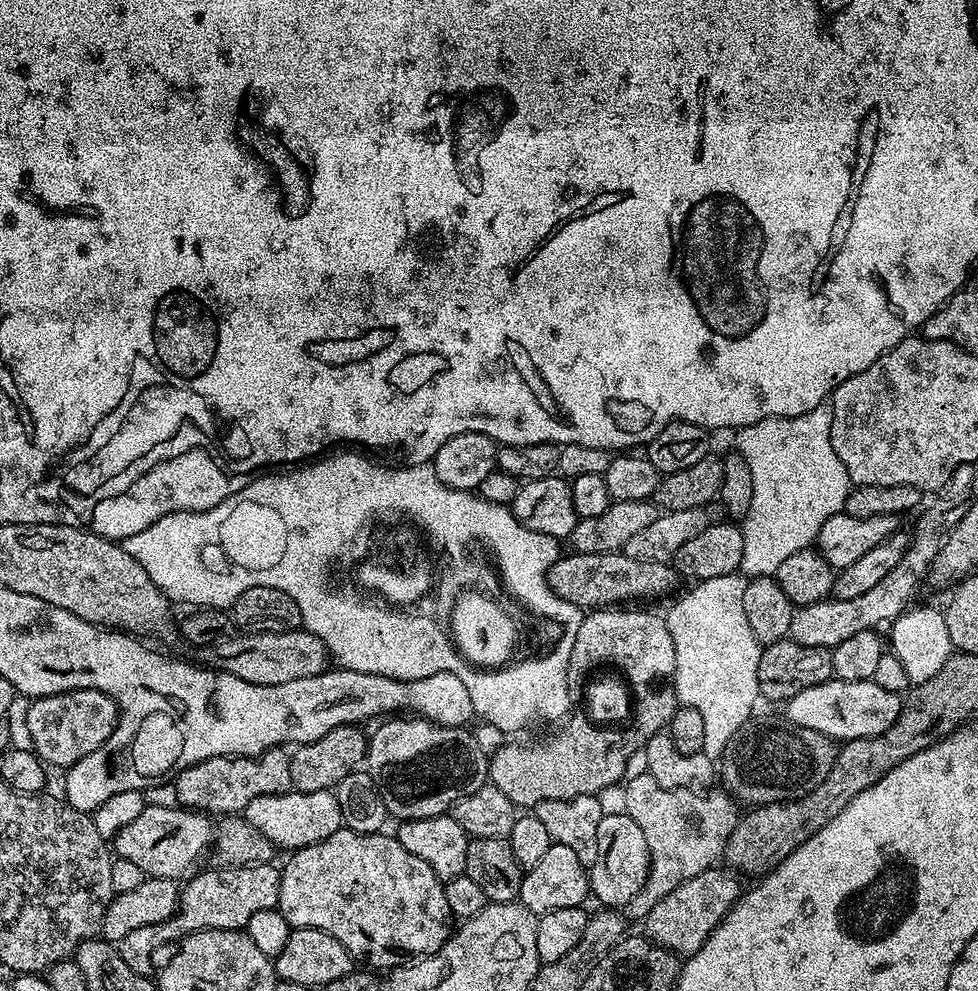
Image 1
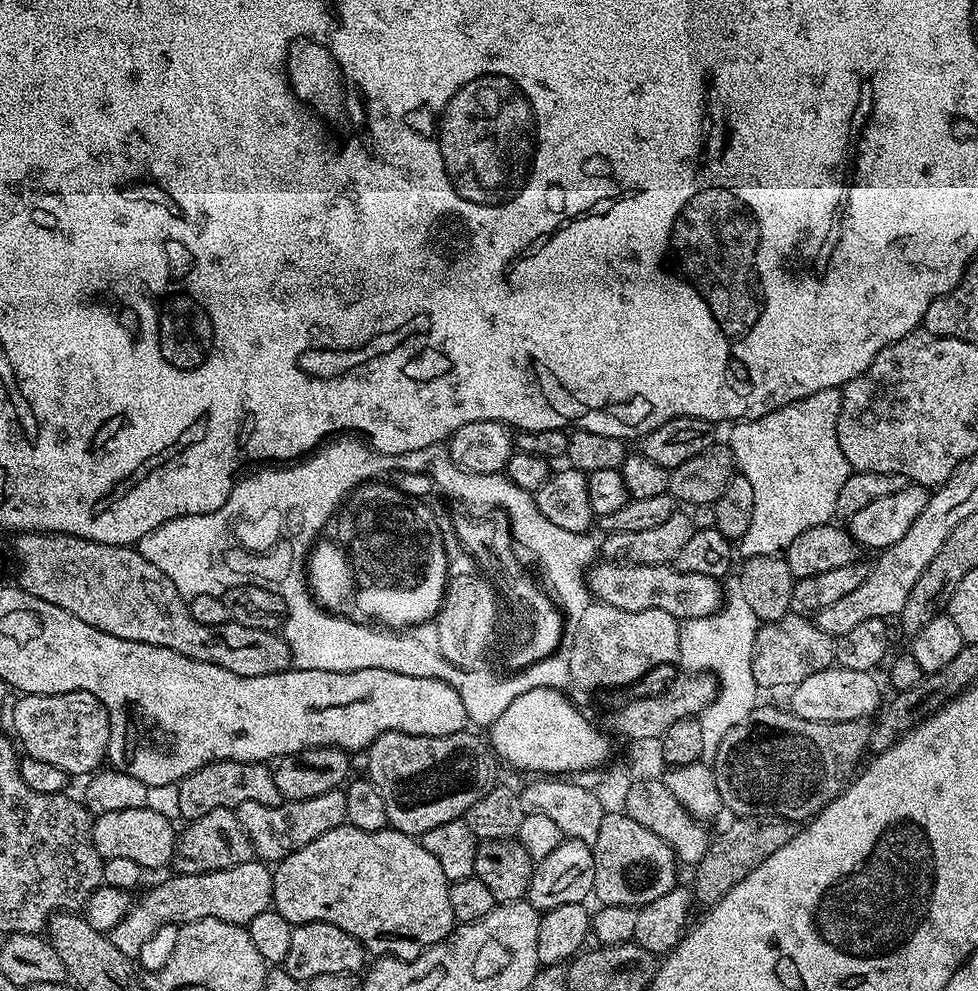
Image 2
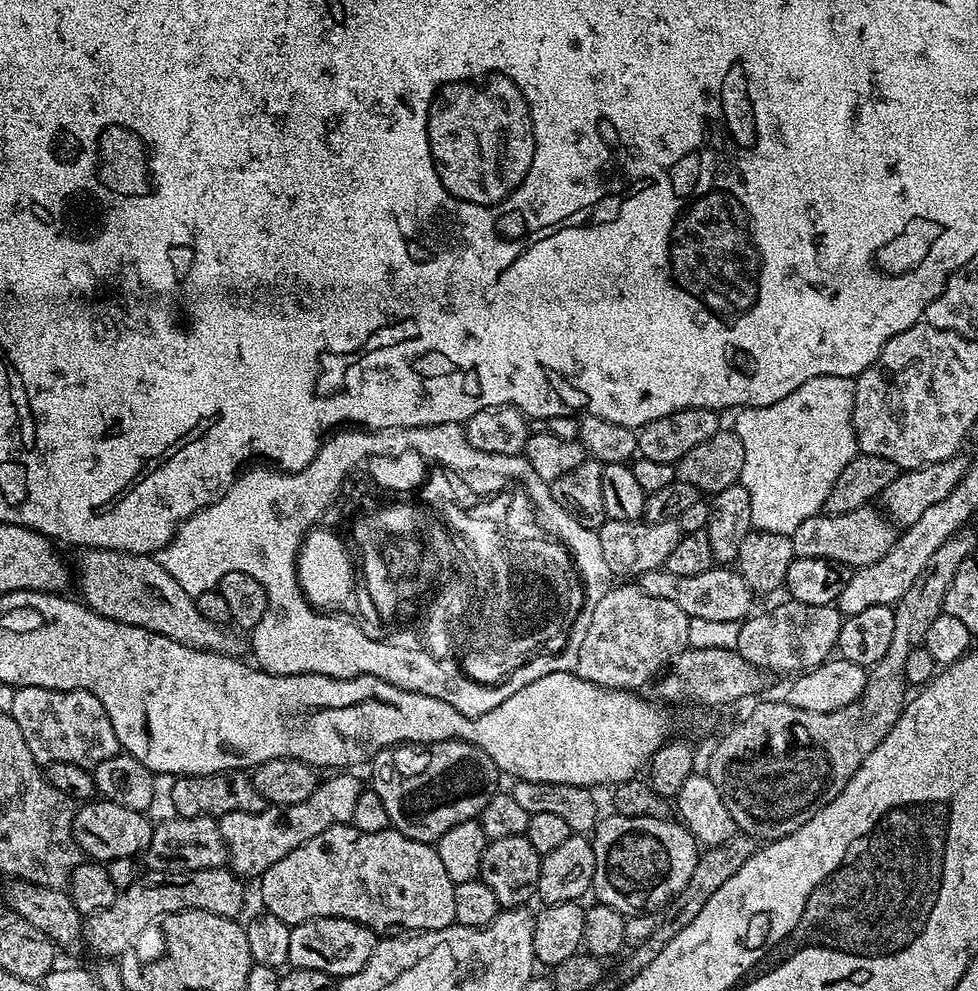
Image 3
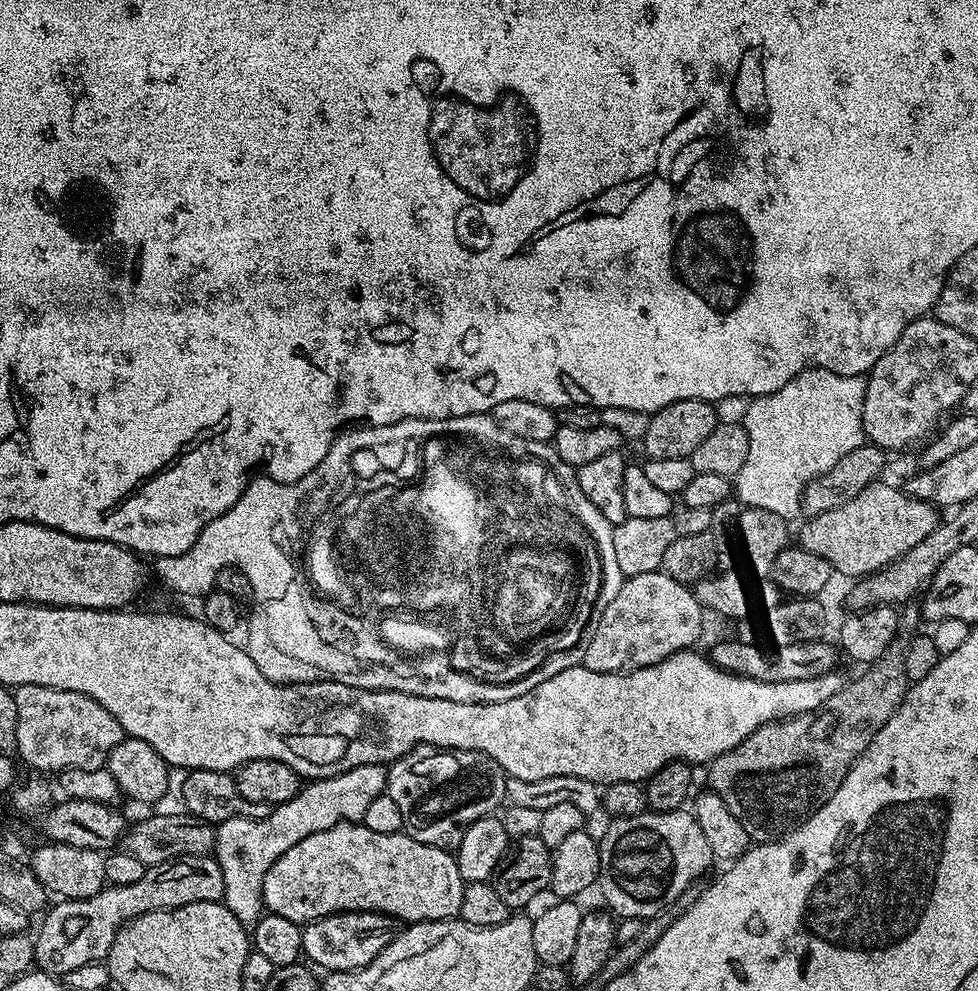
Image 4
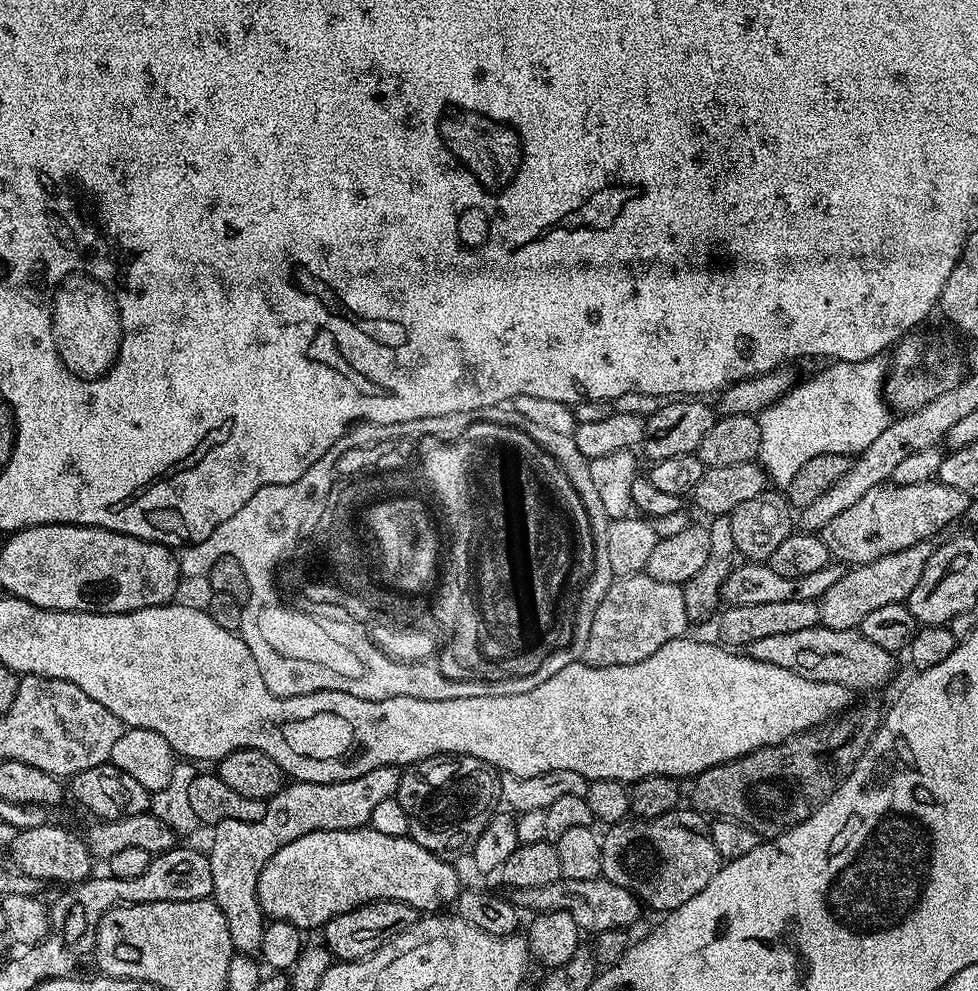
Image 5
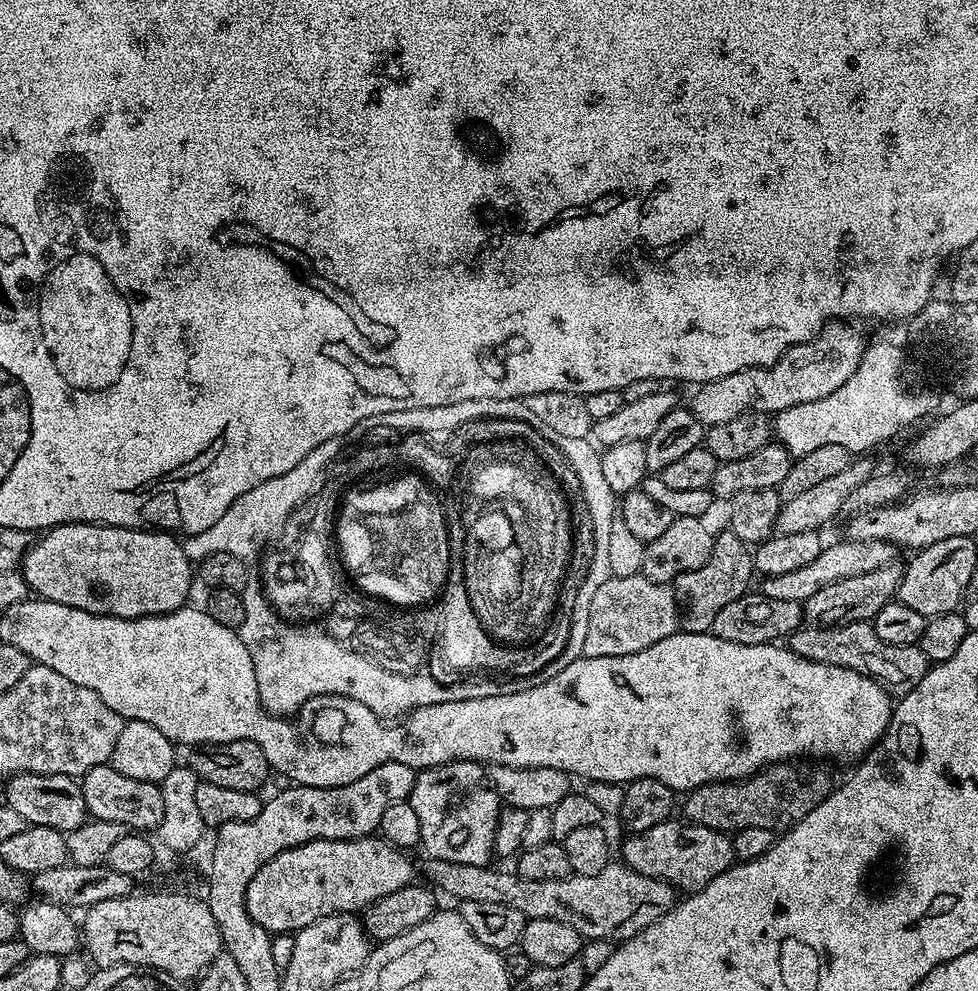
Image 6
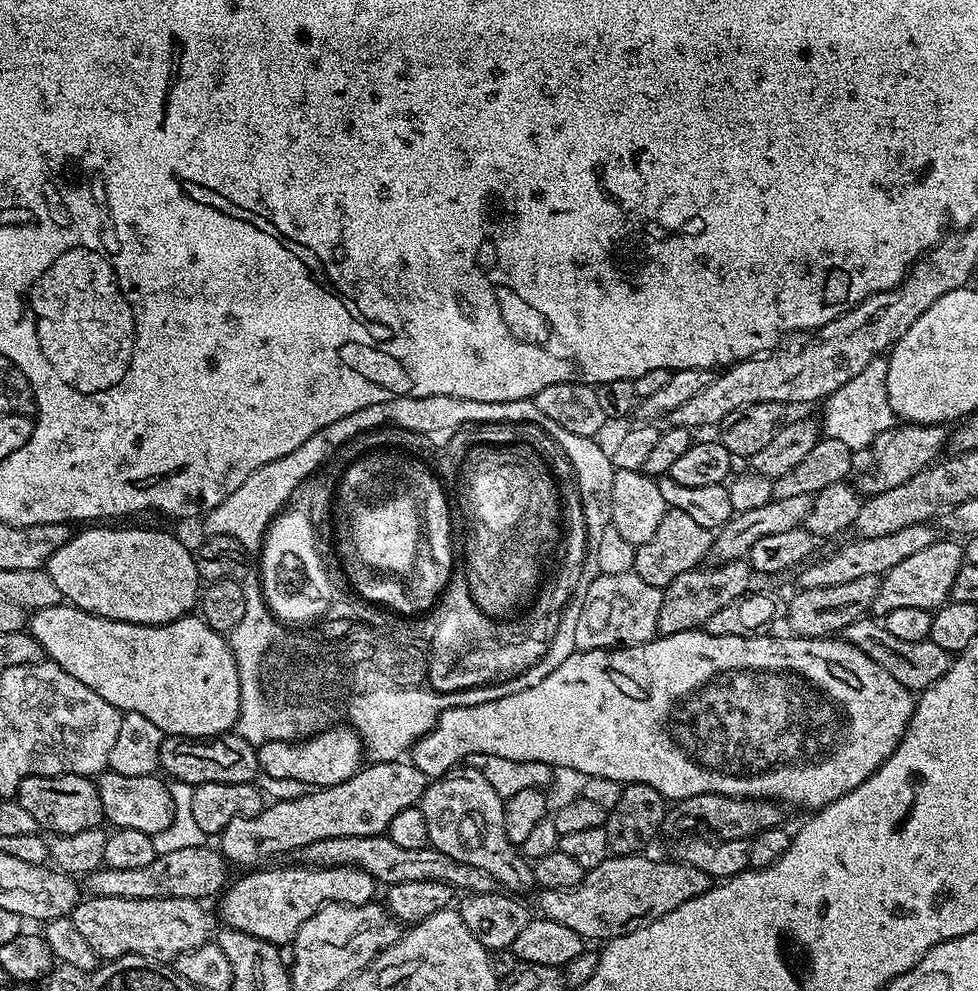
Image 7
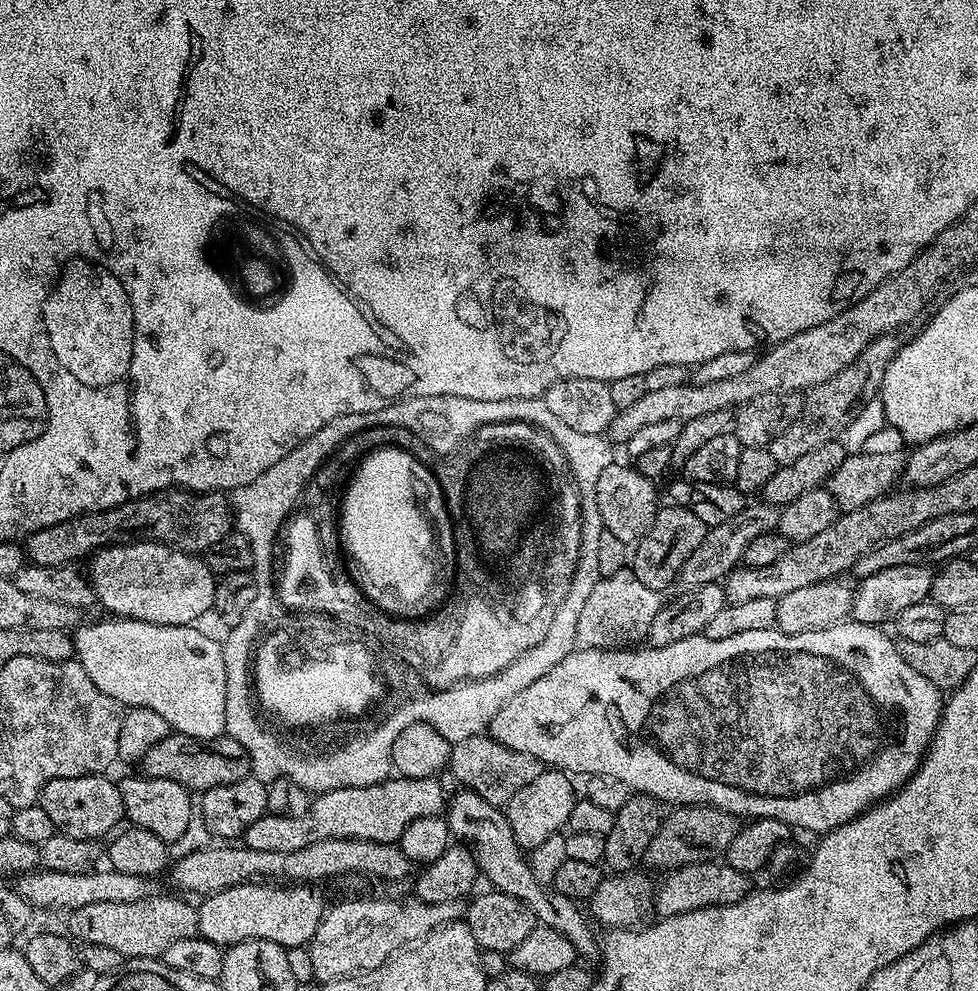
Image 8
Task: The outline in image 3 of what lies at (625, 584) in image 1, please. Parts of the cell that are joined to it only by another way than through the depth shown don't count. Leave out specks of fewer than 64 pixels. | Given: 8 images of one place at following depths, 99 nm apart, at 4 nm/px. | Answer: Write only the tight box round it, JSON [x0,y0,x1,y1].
[638,566,750,622]

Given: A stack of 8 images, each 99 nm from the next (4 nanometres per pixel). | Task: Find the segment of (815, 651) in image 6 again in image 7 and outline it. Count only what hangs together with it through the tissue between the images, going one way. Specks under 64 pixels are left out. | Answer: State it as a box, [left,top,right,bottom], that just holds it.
[842,618,953,694]

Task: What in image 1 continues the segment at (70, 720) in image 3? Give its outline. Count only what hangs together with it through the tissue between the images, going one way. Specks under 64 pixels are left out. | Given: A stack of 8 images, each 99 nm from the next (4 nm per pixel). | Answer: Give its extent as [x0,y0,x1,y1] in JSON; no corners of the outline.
[27,688,117,770]

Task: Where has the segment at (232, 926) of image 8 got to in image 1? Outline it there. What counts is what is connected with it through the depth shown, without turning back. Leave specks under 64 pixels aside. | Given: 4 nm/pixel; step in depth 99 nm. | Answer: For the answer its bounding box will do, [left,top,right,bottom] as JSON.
[278,827,454,970]

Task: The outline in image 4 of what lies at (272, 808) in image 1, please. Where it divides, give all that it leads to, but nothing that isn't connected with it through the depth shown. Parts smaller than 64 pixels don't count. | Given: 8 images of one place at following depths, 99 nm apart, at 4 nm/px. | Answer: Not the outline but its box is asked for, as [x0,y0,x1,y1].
[214,765,388,926]

